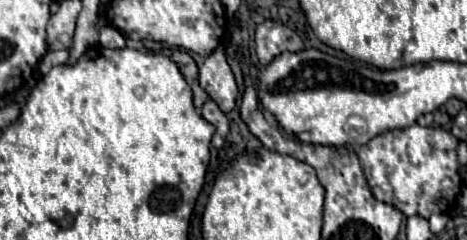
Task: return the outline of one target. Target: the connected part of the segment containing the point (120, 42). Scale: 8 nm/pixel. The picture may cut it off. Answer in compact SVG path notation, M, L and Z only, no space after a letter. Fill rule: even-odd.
M103 26L99 32L99 44L103 48L125 48L125 36L113 26Z

